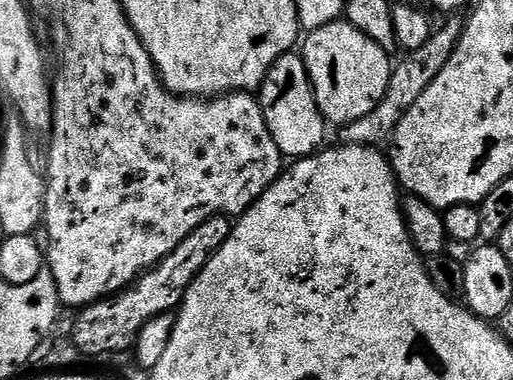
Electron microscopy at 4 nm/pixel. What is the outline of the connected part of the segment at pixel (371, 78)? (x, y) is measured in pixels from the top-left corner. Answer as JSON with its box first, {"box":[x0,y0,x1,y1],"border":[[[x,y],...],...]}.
{"box":[302,20,394,127],"border":[[[347,20],[332,21],[326,26],[309,32],[302,41],[302,56],[306,71],[312,80],[312,90],[325,122],[332,121],[343,127],[370,115],[374,107],[386,95],[390,75],[394,68],[393,58],[374,39],[366,39]]]}

